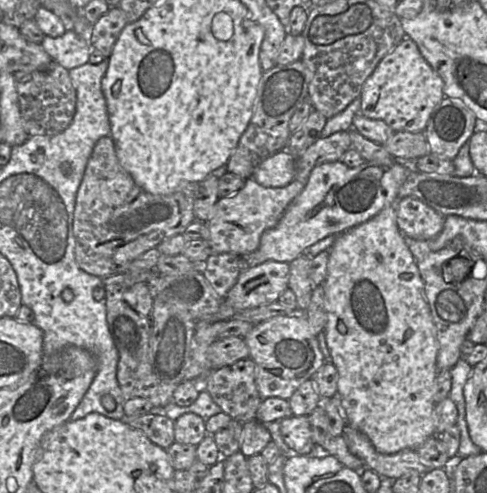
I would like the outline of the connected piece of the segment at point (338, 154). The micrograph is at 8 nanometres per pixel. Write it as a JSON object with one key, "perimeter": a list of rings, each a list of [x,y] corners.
{"perimeter":[[[339,131],[328,137],[319,138],[302,154],[295,155],[295,179],[306,184],[314,167],[326,162],[340,161],[343,154],[351,148],[349,131]]]}

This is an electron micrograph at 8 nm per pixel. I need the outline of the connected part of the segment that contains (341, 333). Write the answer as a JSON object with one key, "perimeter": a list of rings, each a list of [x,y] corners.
{"perimeter":[[[387,206],[366,222],[338,235],[329,249],[327,276],[322,285],[327,312],[325,340],[338,373],[337,396],[345,425],[365,434],[381,454],[416,450],[435,435],[433,396],[438,340],[424,282],[397,225],[395,206]]]}

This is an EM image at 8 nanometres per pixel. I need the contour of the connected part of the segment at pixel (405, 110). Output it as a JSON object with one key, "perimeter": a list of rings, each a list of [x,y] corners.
{"perimeter":[[[405,37],[386,54],[365,80],[359,113],[383,120],[394,132],[424,132],[428,120],[444,98],[443,80],[421,55],[416,43]]]}

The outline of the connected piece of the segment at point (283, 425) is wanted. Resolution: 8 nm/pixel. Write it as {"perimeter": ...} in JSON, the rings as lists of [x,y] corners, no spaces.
{"perimeter":[[[295,416],[280,420],[280,433],[294,454],[308,455],[315,452],[315,444],[307,416]]]}

